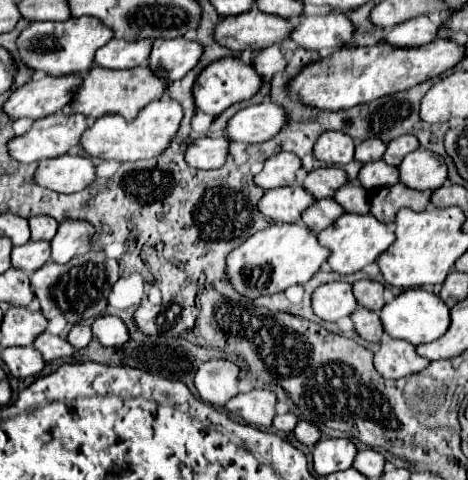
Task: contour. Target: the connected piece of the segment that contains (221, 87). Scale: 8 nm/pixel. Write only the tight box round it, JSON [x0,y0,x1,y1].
[194,57,262,115]

